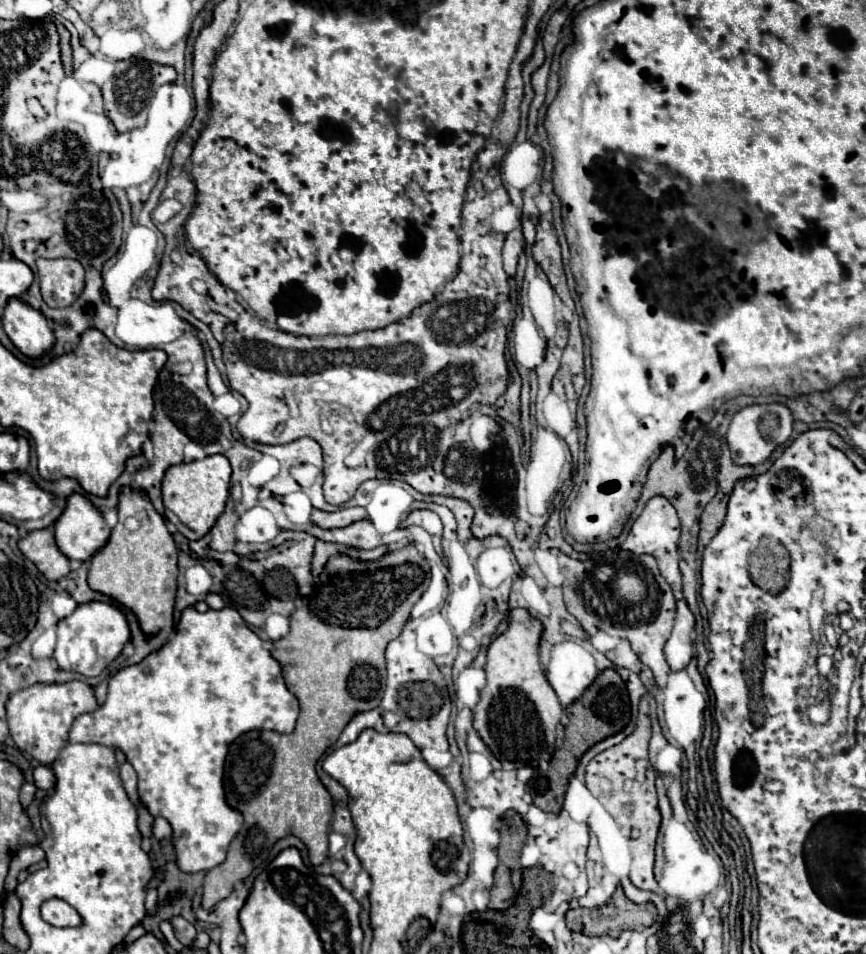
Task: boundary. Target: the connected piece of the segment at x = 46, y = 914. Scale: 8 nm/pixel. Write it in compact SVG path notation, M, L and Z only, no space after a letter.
M52 898L42 904L42 918L56 927L75 927L82 924L78 912L60 898Z

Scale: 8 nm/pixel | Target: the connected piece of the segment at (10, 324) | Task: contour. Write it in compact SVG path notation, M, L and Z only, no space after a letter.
M20 300L8 302L4 308L2 326L12 344L28 358L42 358L56 342L54 332L42 312Z

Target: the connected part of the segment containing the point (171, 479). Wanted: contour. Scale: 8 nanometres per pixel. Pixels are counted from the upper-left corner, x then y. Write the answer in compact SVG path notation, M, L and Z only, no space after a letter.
M222 454L206 456L204 460L196 460L190 464L172 466L162 484L164 508L166 518L184 534L188 540L202 540L210 528L216 524L218 516L224 512L228 500L228 486L230 486L230 462Z

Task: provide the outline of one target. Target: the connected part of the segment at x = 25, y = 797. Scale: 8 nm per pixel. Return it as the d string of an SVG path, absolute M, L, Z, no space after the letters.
M26 782L24 786L22 786L22 790L20 790L20 802L22 802L22 806L24 808L28 808L30 806L30 802L34 800L34 794L36 794L36 784L34 782Z

